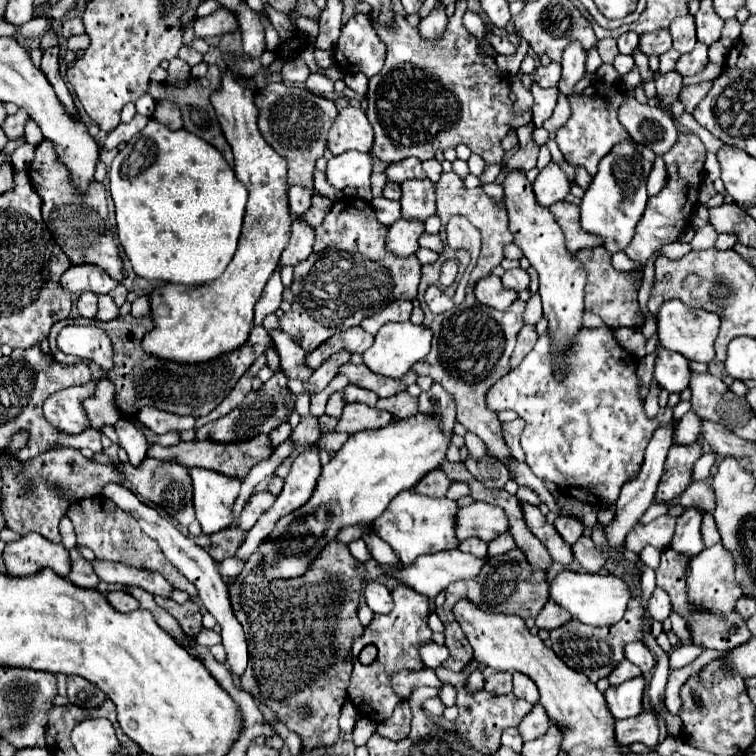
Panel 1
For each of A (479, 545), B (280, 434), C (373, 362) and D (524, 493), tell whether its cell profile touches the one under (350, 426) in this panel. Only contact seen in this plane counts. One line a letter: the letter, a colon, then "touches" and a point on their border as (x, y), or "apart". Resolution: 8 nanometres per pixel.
A: apart
B: apart
C: apart
D: apart

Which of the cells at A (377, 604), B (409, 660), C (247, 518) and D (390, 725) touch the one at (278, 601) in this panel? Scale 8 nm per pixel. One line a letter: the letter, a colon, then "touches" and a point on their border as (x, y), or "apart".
A: touches (361, 593)
B: touches (351, 662)
C: apart
D: apart

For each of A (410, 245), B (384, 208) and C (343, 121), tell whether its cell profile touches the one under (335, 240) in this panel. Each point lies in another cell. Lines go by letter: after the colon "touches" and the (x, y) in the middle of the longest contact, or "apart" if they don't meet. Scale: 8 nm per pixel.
A: touches (392, 251)
B: touches (375, 215)
C: apart

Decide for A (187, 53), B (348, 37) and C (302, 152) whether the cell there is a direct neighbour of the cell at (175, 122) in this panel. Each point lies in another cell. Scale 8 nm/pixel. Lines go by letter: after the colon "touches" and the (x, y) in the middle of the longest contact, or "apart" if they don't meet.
A: apart
B: apart
C: apart

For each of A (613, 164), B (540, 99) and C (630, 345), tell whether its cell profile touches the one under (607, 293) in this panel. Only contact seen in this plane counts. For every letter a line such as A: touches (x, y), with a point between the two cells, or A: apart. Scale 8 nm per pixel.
A: touches (607, 249)
B: apart
C: touches (627, 327)

